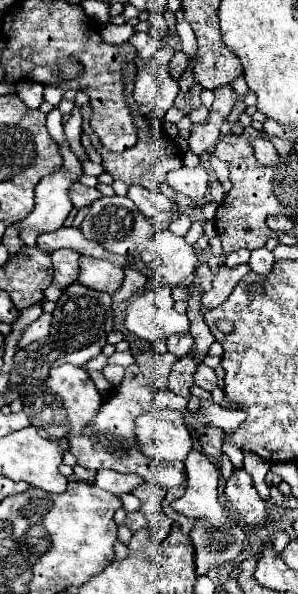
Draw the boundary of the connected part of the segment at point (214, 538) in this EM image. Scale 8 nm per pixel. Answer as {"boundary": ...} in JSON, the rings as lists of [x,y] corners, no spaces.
{"boundary":[[[192,450],[190,456],[184,460],[184,466],[188,476],[188,488],[182,498],[172,502],[172,508],[182,512],[188,518],[200,518],[200,522],[196,522],[194,530],[190,532],[190,540],[196,550],[196,574],[206,574],[210,566],[230,562],[242,552],[244,534],[242,534],[242,528],[238,528],[236,518],[230,518],[226,508],[220,504],[220,498],[218,498],[220,472],[214,460],[210,460],[200,450]]]}

